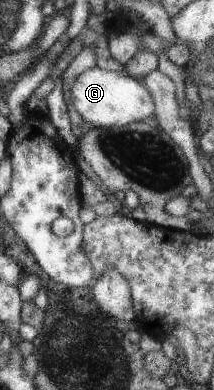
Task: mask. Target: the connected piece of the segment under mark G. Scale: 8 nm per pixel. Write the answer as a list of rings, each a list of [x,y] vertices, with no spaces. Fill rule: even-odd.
[[[96,66],[77,75],[68,92],[71,105],[89,127],[122,126],[131,122],[143,122],[154,115],[151,95],[142,83],[136,78],[98,69]]]

